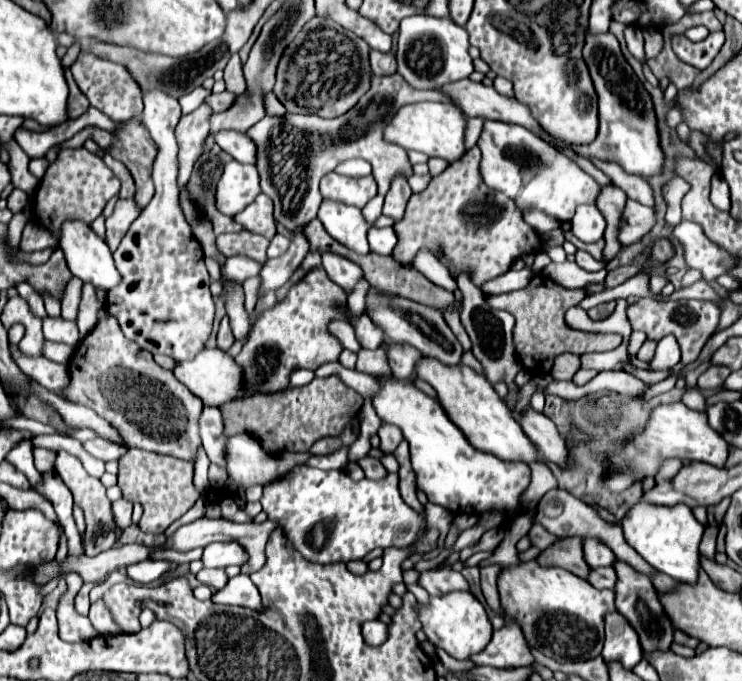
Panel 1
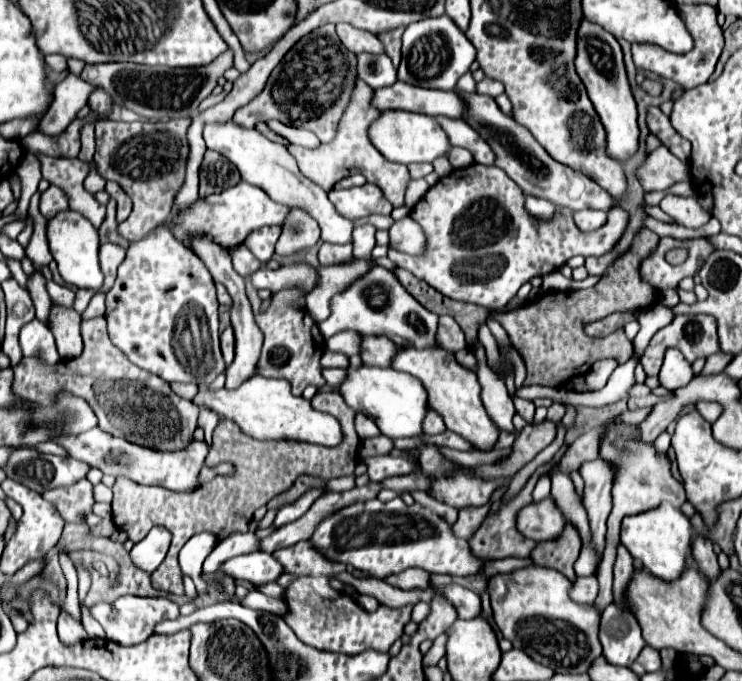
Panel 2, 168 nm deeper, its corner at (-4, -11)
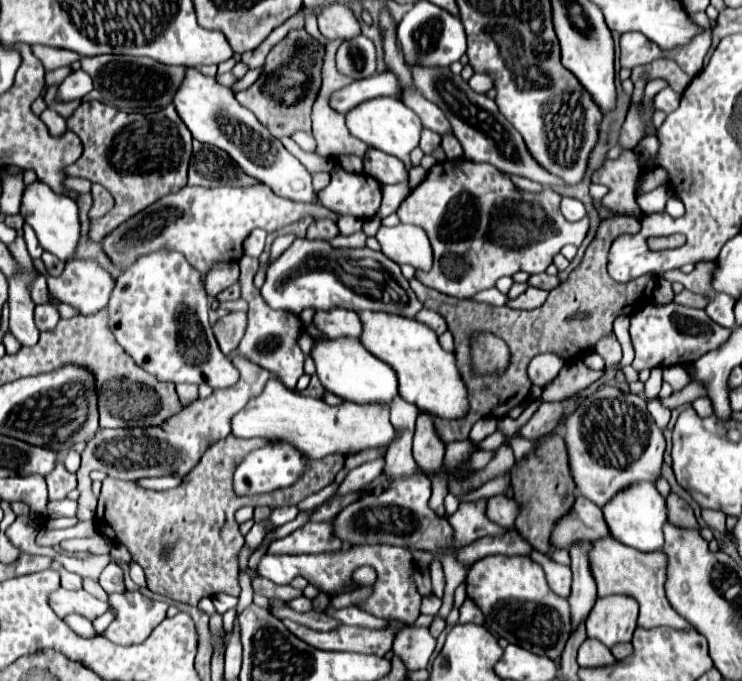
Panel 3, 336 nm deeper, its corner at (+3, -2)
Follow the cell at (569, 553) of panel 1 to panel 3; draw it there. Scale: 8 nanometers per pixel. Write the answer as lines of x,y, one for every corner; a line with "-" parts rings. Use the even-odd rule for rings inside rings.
563,434
539,438
539,446
527,458
513,466
513,496
521,504
521,514
515,522
515,530
539,552
551,556
555,546
551,544
551,534
557,522
571,512
575,504
575,480
569,470
569,456

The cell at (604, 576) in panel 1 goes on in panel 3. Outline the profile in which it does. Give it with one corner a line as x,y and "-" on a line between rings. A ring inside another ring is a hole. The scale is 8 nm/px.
537,552
535,562
539,562
539,564
543,566
551,590
553,590
555,594
567,598
567,596
571,594
571,580
573,580
571,568
569,568
569,566
563,566
563,564
557,564
557,562
553,562
549,556
539,554
539,552

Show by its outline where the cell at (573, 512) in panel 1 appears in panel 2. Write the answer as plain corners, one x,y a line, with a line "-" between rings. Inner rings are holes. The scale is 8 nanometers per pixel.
548,497
530,503
518,511
518,531
534,541
556,539
564,529
564,517
558,505

